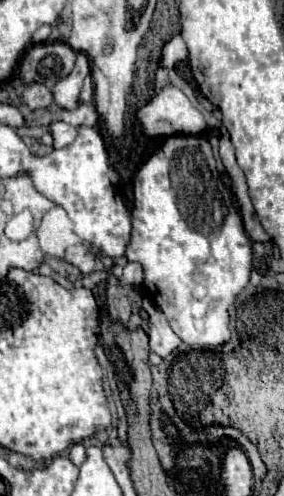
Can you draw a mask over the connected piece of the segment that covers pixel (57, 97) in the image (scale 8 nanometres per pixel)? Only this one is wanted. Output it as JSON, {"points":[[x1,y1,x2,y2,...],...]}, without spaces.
{"points":[[78,53,76,57,76,65,72,69,72,73,64,79,60,79,52,93,54,93,54,101,58,107,66,109,66,111,72,111,76,109,78,105,82,105,80,101,80,93,82,93,82,83,84,79,88,77,90,73,90,63,88,63,88,57,84,53]]}

